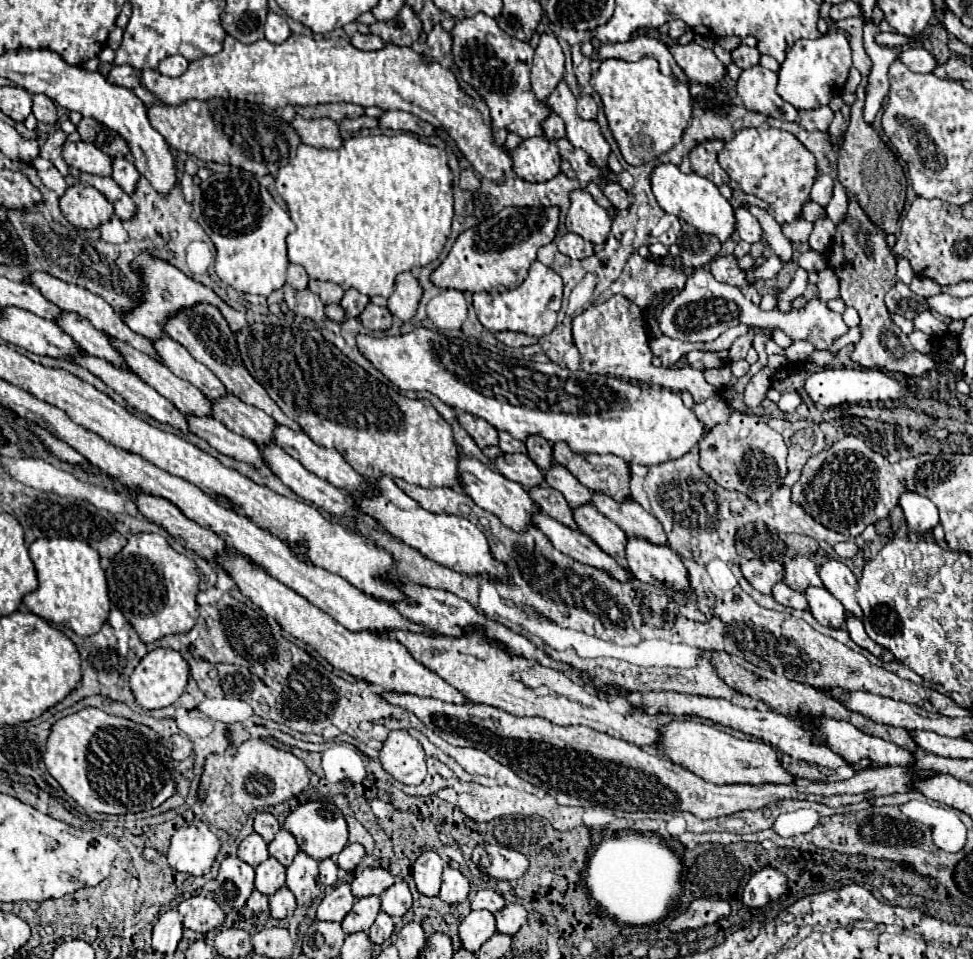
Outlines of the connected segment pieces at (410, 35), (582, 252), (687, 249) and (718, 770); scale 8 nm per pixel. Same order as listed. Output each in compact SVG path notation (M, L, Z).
M405 4L401 12L387 22L377 21L369 27L370 33L382 38L383 42L397 46L411 46L421 34L421 20Z
M565 232L559 240L557 240L557 250L561 254L567 254L573 260L581 260L593 254L593 244L585 242L579 234L573 232Z
M683 222L681 234L677 238L677 244L681 248L681 260L683 266L699 268L709 264L721 250L721 242L713 234L697 232L693 226Z
M671 722L661 730L663 744L657 746L671 762L685 766L687 770L695 772L707 782L713 784L793 784L797 780L795 774L783 768L779 754L773 746L749 740L749 738L735 738L713 726L703 722Z

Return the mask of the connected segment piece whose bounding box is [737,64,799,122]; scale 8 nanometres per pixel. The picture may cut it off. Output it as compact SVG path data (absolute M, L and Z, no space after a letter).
M757 64L741 72L737 80L737 96L741 98L743 106L753 112L787 122L797 122L797 110L791 108L791 104L783 104L783 100L779 100L775 86L777 74Z

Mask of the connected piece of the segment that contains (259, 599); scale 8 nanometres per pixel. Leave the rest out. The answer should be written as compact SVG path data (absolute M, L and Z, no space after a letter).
M223 556L221 564L225 572L235 580L235 584L241 588L241 592L251 598L253 604L263 608L269 616L273 616L283 630L287 630L297 640L305 642L313 650L317 650L327 662L343 670L359 680L365 680L369 684L377 684L385 688L387 692L397 694L415 694L415 696L429 696L437 698L449 704L471 704L459 690L455 690L451 684L447 684L441 676L437 676L433 670L425 668L421 662L417 662L411 652L397 640L375 640L375 636L367 636L367 632L347 632L341 624L335 624L331 616L325 612L319 612L309 600L287 588L285 584L279 584L279 580L267 576L263 568L257 568L247 558L229 558Z

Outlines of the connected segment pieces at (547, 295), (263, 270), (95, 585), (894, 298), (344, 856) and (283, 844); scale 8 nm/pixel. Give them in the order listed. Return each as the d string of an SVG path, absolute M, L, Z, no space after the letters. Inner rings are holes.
M533 262L525 282L519 288L507 290L507 294L487 294L487 292L473 294L473 308L477 312L479 322L489 332L511 330L541 338L555 328L561 298L563 298L563 282L559 274L555 274L549 266L543 266L541 262Z
M231 168L227 174L211 174L199 184L193 208L197 222L217 248L215 272L225 284L259 296L269 296L285 284L289 264L285 238L295 232L295 224L251 172Z
M39 538L29 546L29 556L37 570L39 588L27 594L23 604L43 620L67 626L79 636L97 634L111 610L107 576L99 564L99 552L77 538Z
M897 282L897 286L887 292L885 304L893 314L899 314L899 316L903 316L907 320L913 320L919 312L927 310L925 298L913 294L911 288L905 286L903 282Z
M349 844L345 846L345 850L337 856L337 866L351 872L357 868L357 864L363 860L365 856L365 848L361 844Z
M281 828L275 834L273 842L269 844L269 854L273 858L277 858L283 866L289 866L293 862L293 858L295 858L297 852L299 852L299 846L297 846L295 836L289 830L285 830L285 828Z

